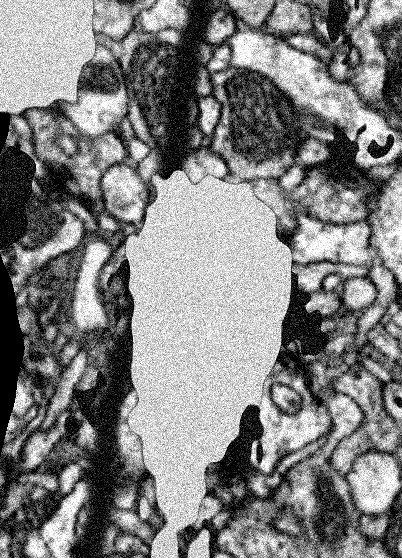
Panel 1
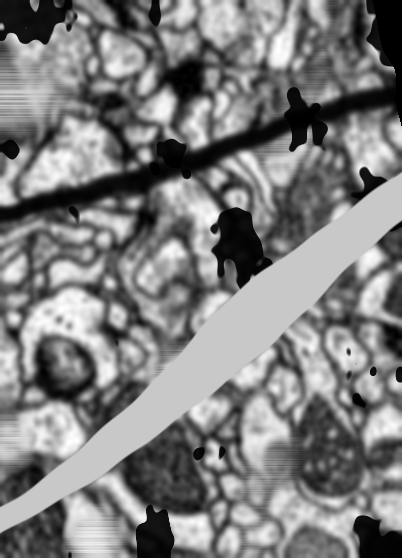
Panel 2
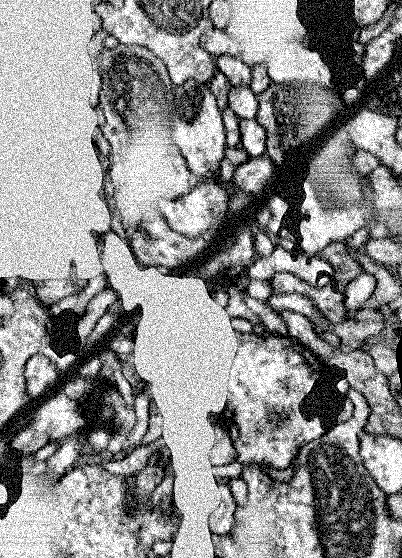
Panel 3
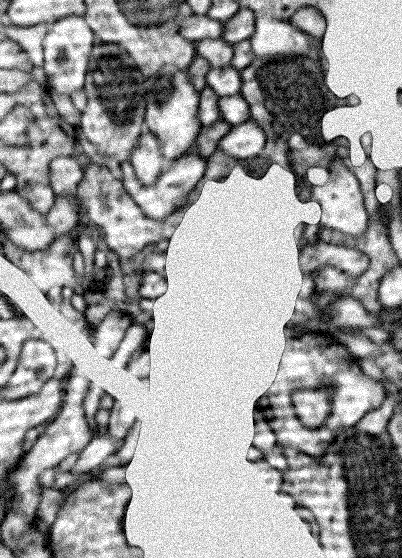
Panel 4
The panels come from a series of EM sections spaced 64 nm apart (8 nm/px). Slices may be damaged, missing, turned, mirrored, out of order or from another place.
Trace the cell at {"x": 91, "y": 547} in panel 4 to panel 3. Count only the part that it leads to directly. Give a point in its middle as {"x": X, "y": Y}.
{"x": 90, "y": 524}

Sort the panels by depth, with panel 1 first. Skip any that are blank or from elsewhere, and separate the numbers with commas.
1, 2, 3, 4

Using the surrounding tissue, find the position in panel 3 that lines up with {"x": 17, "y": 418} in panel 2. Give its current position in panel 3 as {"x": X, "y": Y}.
{"x": 392, "y": 145}

